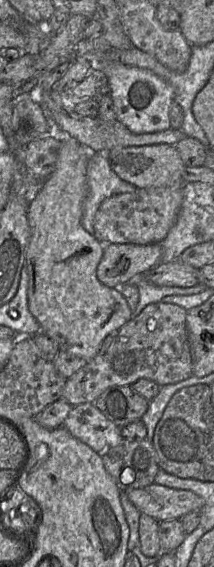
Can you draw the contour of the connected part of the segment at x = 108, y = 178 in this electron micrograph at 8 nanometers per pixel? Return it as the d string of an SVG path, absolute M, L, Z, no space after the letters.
M89 152L87 195L81 218L83 228L94 236L94 219L100 204L112 195L132 192L136 188L112 170L109 153Z

